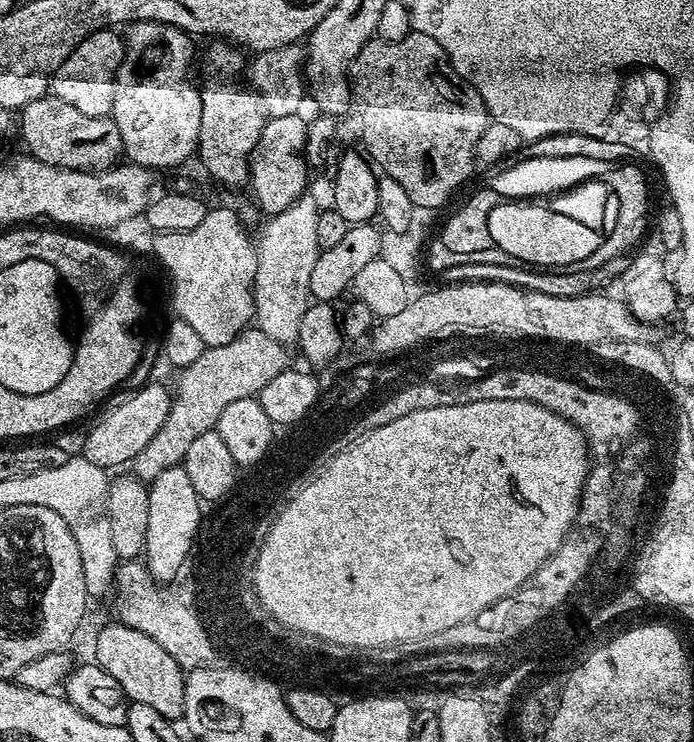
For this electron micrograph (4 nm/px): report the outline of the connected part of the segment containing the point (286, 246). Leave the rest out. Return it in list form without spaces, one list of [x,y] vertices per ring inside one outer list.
[[[305,194],[277,216],[265,219],[256,244],[256,273],[252,287],[254,324],[269,338],[285,346],[296,344],[298,322],[310,303],[310,270],[320,257],[318,246],[318,205]]]

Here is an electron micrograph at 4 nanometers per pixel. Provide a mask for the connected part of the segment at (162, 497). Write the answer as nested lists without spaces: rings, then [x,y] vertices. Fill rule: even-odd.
[[[182,466],[163,470],[152,479],[148,484],[148,497],[150,519],[146,525],[146,546],[142,556],[152,580],[168,582],[193,555],[194,545],[202,528],[200,525],[202,501]]]

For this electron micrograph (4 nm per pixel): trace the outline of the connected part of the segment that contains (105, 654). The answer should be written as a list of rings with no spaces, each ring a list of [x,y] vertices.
[[[113,622],[97,634],[94,660],[110,678],[118,681],[131,703],[142,702],[173,722],[183,717],[185,669],[154,638],[129,625]]]

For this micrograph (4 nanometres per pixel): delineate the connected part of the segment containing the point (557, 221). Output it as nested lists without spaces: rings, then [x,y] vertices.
[[[555,207],[548,212],[540,212],[540,208],[496,208],[492,212],[492,236],[508,248],[508,252],[516,252],[516,256],[524,256],[524,260],[544,260],[544,265],[560,264],[564,260],[580,260],[580,256],[588,256],[592,248],[601,239],[601,233],[595,227],[576,224],[576,220],[564,220],[564,216],[556,213]]]

